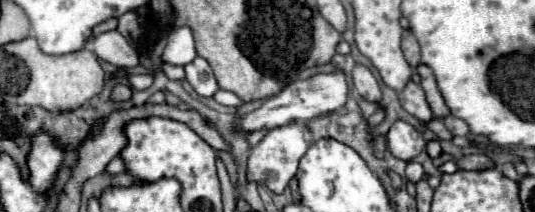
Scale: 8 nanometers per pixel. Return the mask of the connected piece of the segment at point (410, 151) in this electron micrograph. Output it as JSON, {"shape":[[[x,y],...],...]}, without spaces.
{"shape":[[[395,121],[387,133],[387,149],[403,161],[411,161],[425,149],[425,139],[421,131],[405,121]]]}

